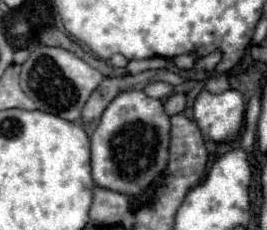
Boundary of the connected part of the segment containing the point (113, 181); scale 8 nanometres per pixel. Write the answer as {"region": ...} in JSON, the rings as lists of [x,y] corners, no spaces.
{"region":[[[139,90],[119,94],[107,106],[97,130],[91,136],[93,182],[109,190],[139,194],[167,166],[169,128],[169,116],[165,116],[161,100],[149,98],[145,92]]]}

